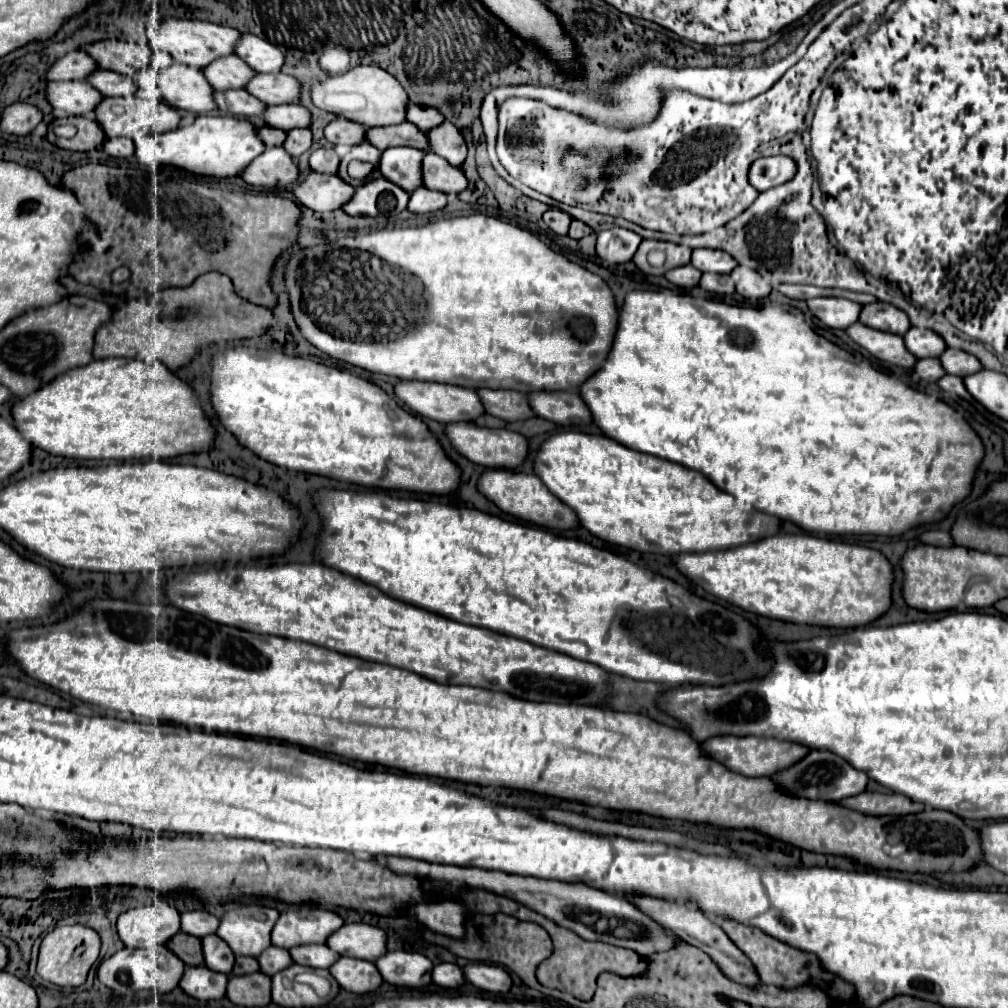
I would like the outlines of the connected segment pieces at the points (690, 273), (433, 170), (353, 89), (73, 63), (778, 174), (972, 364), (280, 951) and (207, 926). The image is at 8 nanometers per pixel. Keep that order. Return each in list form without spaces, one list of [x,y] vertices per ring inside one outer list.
[[[686,264],[682,268],[674,268],[670,272],[666,272],[666,278],[674,284],[674,286],[680,286],[680,288],[694,288],[698,286],[700,282],[700,272],[692,266],[692,264]]]
[[[432,152],[424,156],[422,172],[424,186],[430,190],[440,190],[444,194],[460,194],[468,188],[468,178],[464,176],[464,172]]]
[[[356,66],[340,76],[330,76],[328,80],[314,84],[312,88],[314,106],[332,112],[336,116],[344,116],[354,120],[366,128],[374,126],[392,126],[402,124],[406,120],[408,94],[400,86],[400,82],[378,66]]]
[[[76,50],[60,58],[46,73],[47,87],[50,82],[87,82],[88,72],[96,72],[98,64],[84,50]]]
[[[778,154],[778,156],[770,156],[770,158],[758,158],[752,166],[750,166],[750,182],[756,190],[764,192],[770,190],[774,186],[780,186],[788,180],[792,180],[792,176],[796,174],[796,162],[790,160],[790,156]]]
[[[948,348],[942,356],[940,362],[946,370],[946,374],[954,374],[954,376],[968,376],[974,372],[980,372],[984,366],[980,364],[980,360],[976,360],[976,356],[964,352],[964,350],[956,350],[956,348]]]
[[[270,946],[268,950],[264,950],[260,954],[258,962],[260,962],[260,972],[264,972],[268,976],[274,976],[276,972],[294,964],[290,952],[284,950],[284,948],[278,948],[278,946]]]
[[[192,910],[182,914],[182,932],[204,938],[208,934],[216,934],[216,928],[220,926],[220,920],[204,910]]]

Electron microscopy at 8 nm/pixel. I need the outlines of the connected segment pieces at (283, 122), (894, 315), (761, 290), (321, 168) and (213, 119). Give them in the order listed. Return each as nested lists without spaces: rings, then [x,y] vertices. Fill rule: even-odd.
[[[282,104],[270,106],[264,112],[264,122],[272,128],[292,130],[292,128],[308,128],[310,126],[310,112],[300,104]]]
[[[874,302],[866,304],[860,314],[860,322],[864,326],[882,330],[882,332],[892,332],[898,336],[904,336],[910,330],[910,318],[904,310],[888,304],[888,302]]]
[[[736,266],[730,276],[736,284],[736,292],[748,300],[762,300],[772,290],[770,282],[748,266]]]
[[[316,150],[310,156],[310,166],[316,172],[324,172],[324,174],[336,174],[338,166],[340,166],[340,158],[334,150]]]
[[[198,116],[190,126],[178,126],[172,132],[150,136],[136,144],[136,156],[146,166],[178,166],[192,174],[232,178],[264,152],[264,142],[260,140],[256,126],[248,120],[234,116]]]

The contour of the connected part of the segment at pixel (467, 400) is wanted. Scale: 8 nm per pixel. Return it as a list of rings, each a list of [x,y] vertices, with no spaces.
[[[402,380],[396,386],[396,396],[416,414],[438,420],[438,422],[474,422],[476,418],[484,416],[486,410],[476,390],[452,386],[452,384],[438,384],[438,382],[418,382],[418,380]]]

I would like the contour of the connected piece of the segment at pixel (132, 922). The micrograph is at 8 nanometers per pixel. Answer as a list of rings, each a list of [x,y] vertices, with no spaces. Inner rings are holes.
[[[154,902],[150,906],[132,908],[118,918],[118,934],[128,948],[142,948],[148,944],[166,944],[180,932],[180,912],[168,902]]]

